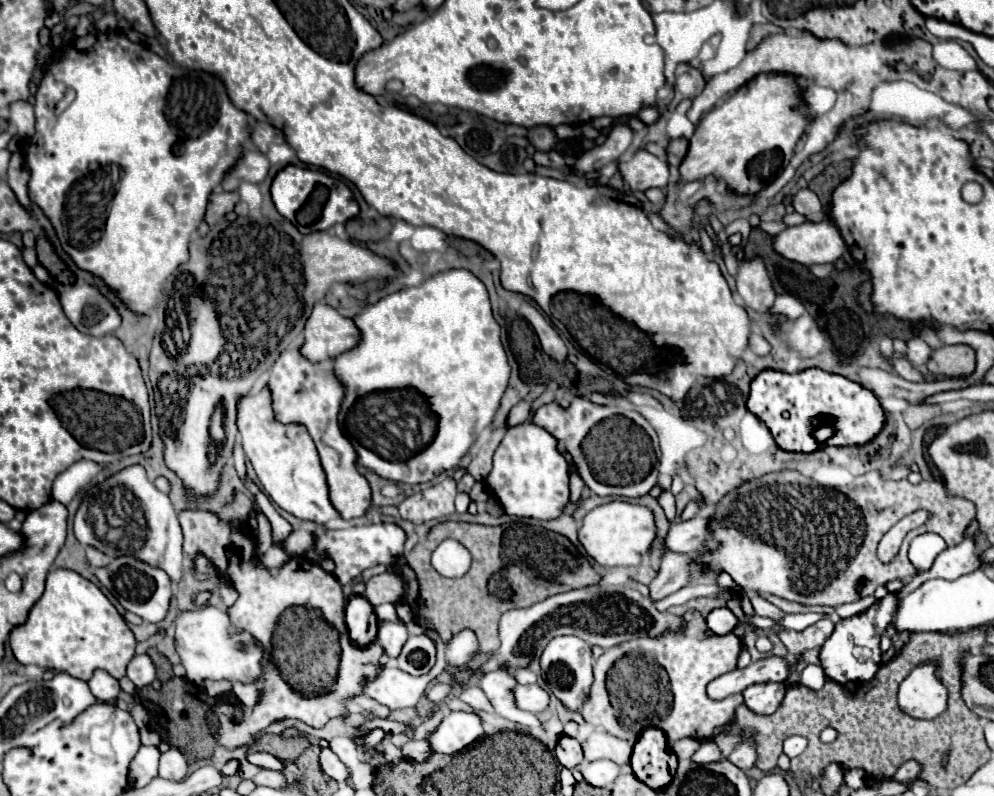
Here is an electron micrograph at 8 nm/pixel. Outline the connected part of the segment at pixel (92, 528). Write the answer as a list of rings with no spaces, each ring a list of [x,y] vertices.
[[[132,464],[84,492],[74,516],[74,536],[82,546],[92,546],[110,558],[134,556],[148,566],[162,568],[172,582],[182,578],[184,554],[178,514],[170,498],[148,480],[140,464]]]

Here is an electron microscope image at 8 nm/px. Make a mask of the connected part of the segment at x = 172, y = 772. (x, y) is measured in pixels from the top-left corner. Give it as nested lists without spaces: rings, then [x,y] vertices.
[[[170,748],[160,756],[160,776],[166,780],[184,780],[188,774],[188,762],[178,748]]]

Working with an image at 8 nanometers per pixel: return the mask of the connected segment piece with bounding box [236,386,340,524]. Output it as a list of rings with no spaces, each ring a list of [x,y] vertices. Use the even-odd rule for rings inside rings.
[[[268,386],[258,394],[248,394],[238,400],[236,426],[242,434],[244,454],[252,462],[264,492],[274,504],[300,520],[316,524],[328,524],[330,520],[340,518],[328,500],[328,484],[312,436],[304,424],[282,424],[276,420]]]

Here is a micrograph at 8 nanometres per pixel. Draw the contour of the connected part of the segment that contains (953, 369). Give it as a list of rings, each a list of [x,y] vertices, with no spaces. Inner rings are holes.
[[[942,346],[934,350],[932,360],[928,360],[928,372],[932,376],[952,376],[962,378],[974,372],[976,358],[968,346]]]

